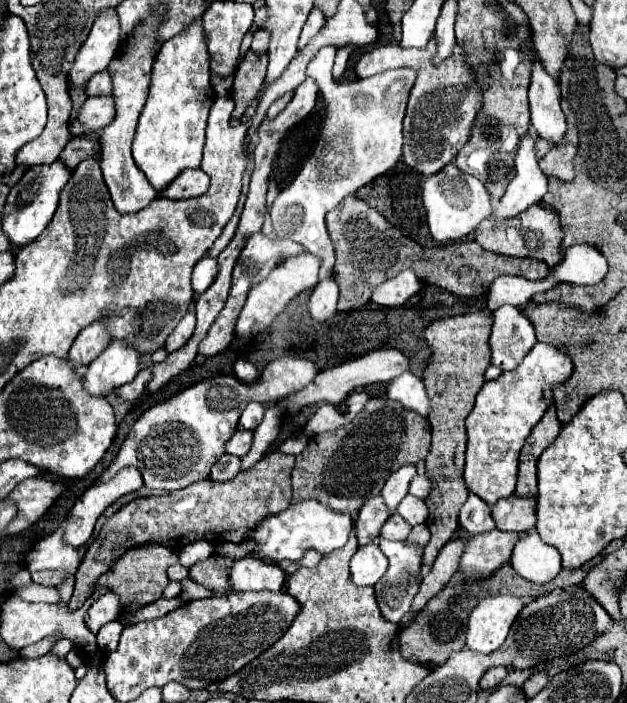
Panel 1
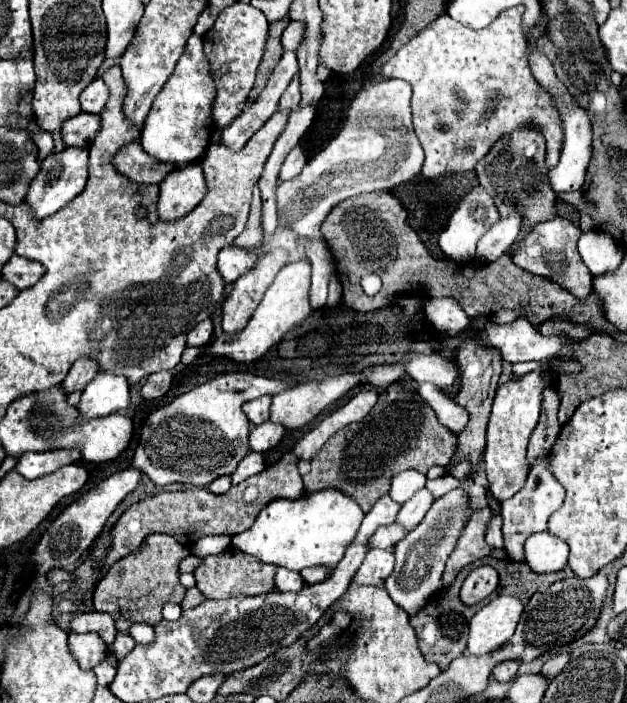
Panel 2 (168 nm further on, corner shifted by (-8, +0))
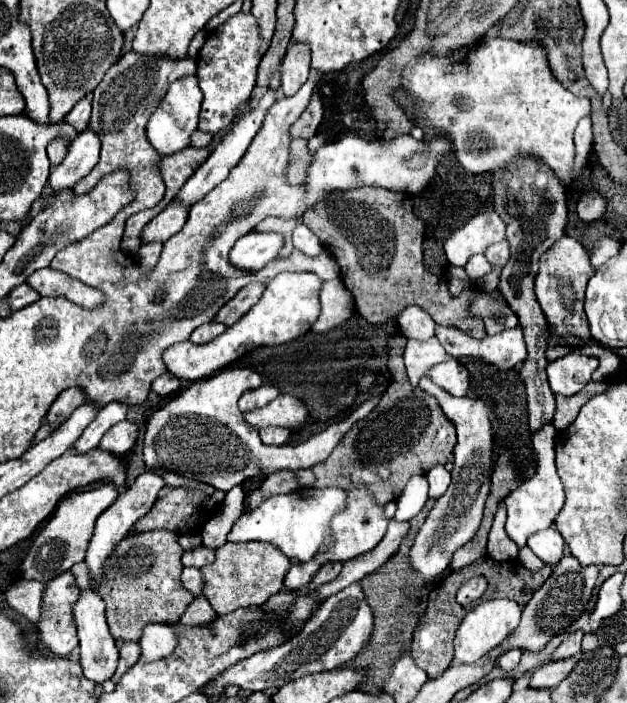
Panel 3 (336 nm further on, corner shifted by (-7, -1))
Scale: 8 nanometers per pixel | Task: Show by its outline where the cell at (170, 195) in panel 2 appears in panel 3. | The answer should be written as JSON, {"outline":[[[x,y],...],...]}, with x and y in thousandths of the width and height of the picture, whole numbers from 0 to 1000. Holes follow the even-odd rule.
{"outline":[[[282,286],[270,289],[250,309],[244,309],[231,320],[225,331],[225,346],[263,346],[270,337],[289,329],[289,323],[295,320],[298,303],[301,297],[285,292]]]}

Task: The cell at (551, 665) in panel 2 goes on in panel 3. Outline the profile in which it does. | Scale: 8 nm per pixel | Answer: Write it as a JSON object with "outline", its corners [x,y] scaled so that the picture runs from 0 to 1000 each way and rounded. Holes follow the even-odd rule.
{"outline":[[[914,898],[901,906],[901,912],[885,923],[882,937],[904,937],[914,935],[917,929],[927,926],[927,909],[930,909],[930,898]]]}

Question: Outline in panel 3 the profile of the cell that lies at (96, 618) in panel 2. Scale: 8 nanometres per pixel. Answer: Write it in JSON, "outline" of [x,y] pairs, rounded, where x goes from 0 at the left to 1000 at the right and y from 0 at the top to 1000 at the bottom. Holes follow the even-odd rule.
{"outline":[[[107,812],[107,815],[100,815],[100,818],[88,821],[85,826],[78,826],[78,829],[72,832],[72,841],[69,841],[65,878],[62,878],[62,883],[56,886],[56,892],[59,892],[59,898],[62,898],[62,909],[65,909],[69,920],[81,923],[81,929],[88,929],[88,932],[94,932],[94,935],[110,932],[126,916],[123,895],[120,895],[120,881],[115,873],[115,862],[124,852],[128,842],[129,839],[113,812]]]}

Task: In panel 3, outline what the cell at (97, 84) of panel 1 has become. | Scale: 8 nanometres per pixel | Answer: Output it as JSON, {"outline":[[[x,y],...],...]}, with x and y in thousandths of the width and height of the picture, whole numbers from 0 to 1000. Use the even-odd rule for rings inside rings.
{"outline":[[[136,138],[129,141],[116,155],[113,161],[107,161],[107,166],[100,172],[107,172],[110,178],[116,178],[116,183],[139,183],[139,175],[142,175],[142,166],[145,166],[145,144]]]}

